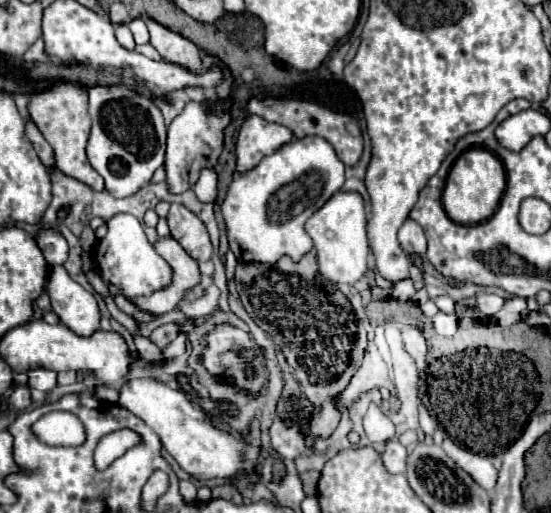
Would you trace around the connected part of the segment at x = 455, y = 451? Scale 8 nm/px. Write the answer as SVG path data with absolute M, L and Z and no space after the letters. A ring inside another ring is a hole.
M444 438L442 448L444 448L444 452L446 452L462 470L466 470L482 488L486 488L488 492L494 490L494 482L498 480L498 470L492 466L492 462L490 462L486 456L470 454L470 452L464 450L462 446L454 444L450 438Z

